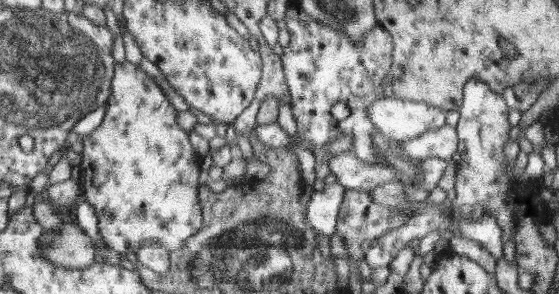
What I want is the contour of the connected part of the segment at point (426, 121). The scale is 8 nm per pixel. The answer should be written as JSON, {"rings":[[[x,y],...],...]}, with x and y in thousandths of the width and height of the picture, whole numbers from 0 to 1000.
{"rings":[[[694,320],[673,344],[662,371],[662,401],[673,418],[676,446],[714,486],[746,473],[771,442],[789,439],[801,425],[801,381],[792,367],[776,364],[764,347],[744,347],[717,337],[707,320]]]}

